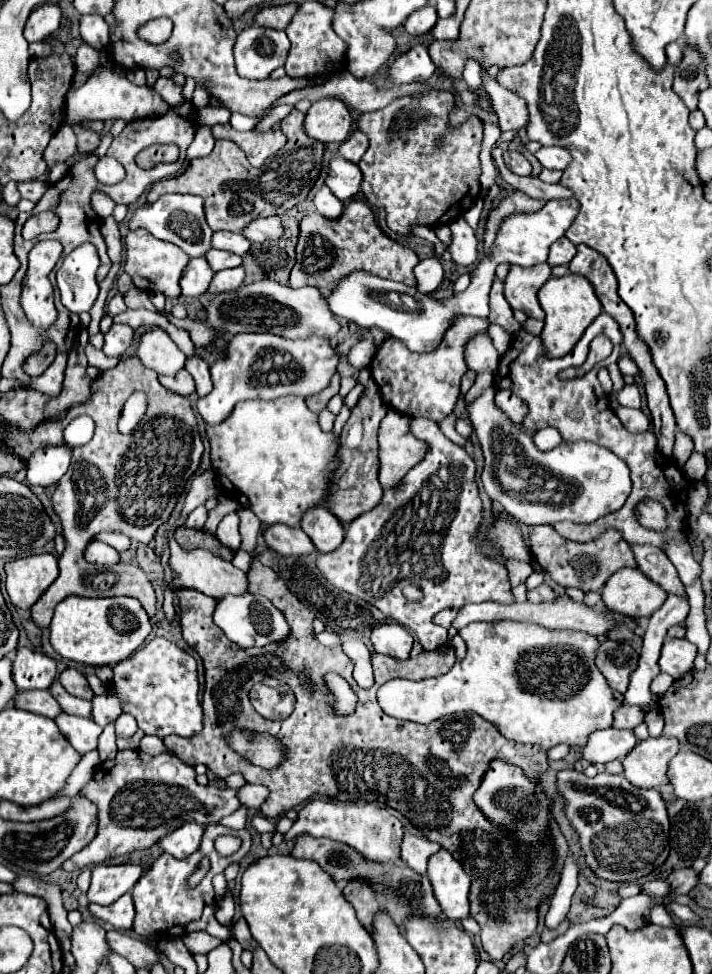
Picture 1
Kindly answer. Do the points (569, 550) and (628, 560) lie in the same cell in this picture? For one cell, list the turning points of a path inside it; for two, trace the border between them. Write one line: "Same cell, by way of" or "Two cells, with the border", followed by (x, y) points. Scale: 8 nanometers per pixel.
Same cell, by way of (598, 556)

